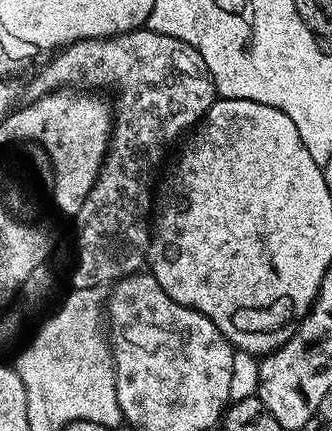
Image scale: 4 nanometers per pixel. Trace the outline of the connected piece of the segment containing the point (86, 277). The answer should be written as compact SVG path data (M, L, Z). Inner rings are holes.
M146 26L120 36L107 36L104 40L78 40L75 44L68 44L66 48L58 51L51 59L53 60L28 82L24 92L22 89L21 96L24 101L40 100L41 97L48 96L50 92L64 86L78 86L83 90L91 90L98 86L100 89L112 88L115 91L111 141L101 170L97 174L97 182L70 225L71 245L67 248L67 276L71 279L70 287L103 288L124 280L126 276L136 275L142 269L139 267L144 267L153 227L149 217L153 212L155 171L158 170L167 147L182 132L190 133L203 119L209 106L215 104L215 83L205 66L205 58L201 58L201 54L197 54L193 46L177 38L157 34Z

